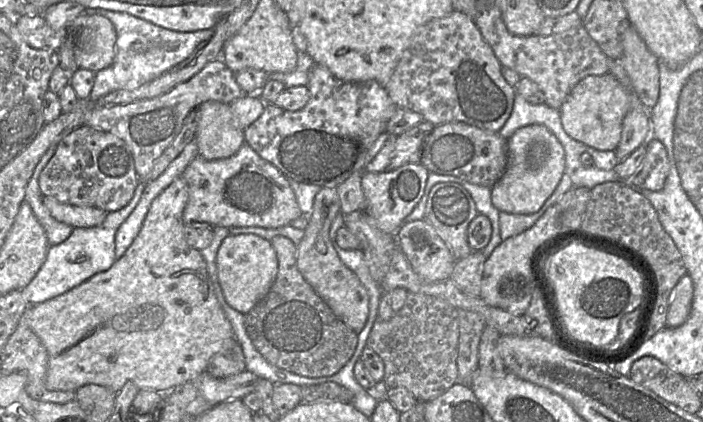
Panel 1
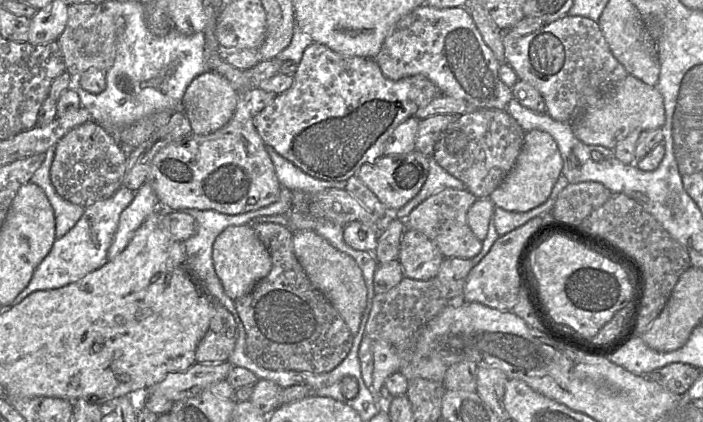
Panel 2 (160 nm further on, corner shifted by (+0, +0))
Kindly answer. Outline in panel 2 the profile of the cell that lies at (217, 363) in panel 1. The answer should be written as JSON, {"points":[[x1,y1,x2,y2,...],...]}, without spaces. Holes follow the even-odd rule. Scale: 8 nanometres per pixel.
{"points":[[213,300,213,316,206,334,197,345,196,362,202,364,226,362,235,347,237,336,237,326,231,313]]}

